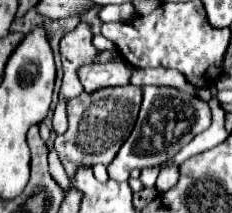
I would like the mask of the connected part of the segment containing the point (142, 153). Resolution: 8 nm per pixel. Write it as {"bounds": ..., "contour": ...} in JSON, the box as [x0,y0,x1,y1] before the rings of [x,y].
{"bounds":[107,86,211,182],"contour":[[[145,86],[143,88],[143,104],[139,118],[131,136],[125,140],[121,150],[117,152],[115,160],[107,168],[109,178],[123,182],[129,180],[129,172],[133,168],[157,168],[167,164],[183,146],[187,146],[199,132],[211,126],[211,108],[205,100],[181,92],[177,88],[167,86]]]}

